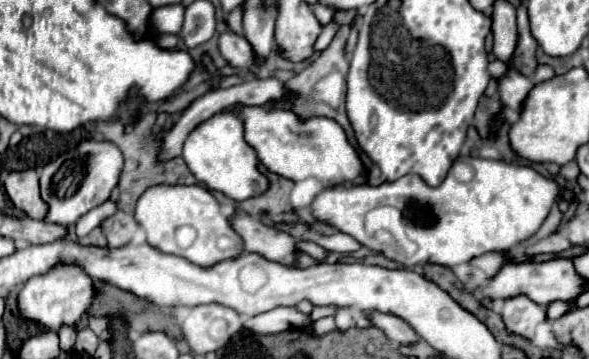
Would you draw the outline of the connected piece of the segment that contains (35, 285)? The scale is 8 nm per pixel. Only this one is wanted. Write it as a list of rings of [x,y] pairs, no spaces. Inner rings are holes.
[[[57,264],[49,272],[41,276],[33,276],[27,280],[23,290],[19,292],[19,310],[23,318],[35,320],[49,330],[59,330],[61,324],[77,324],[85,312],[93,306],[99,288],[95,280],[83,270],[73,264]]]

